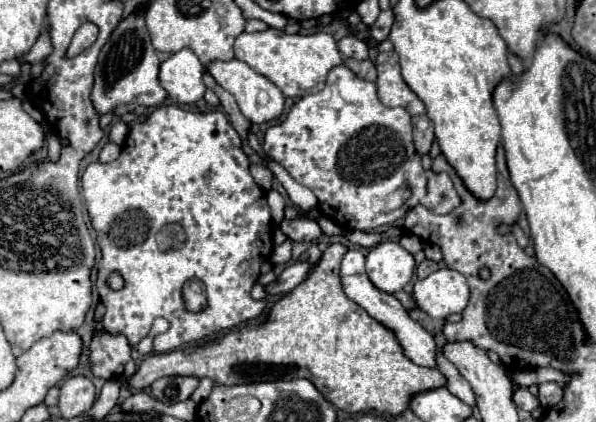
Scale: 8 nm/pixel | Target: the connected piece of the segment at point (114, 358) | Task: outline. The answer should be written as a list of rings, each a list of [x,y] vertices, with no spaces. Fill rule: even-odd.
[[[99,329],[93,333],[93,339],[89,343],[89,365],[91,373],[101,379],[119,379],[123,375],[125,363],[131,359],[131,345],[125,339],[125,335],[109,335],[105,329]]]

